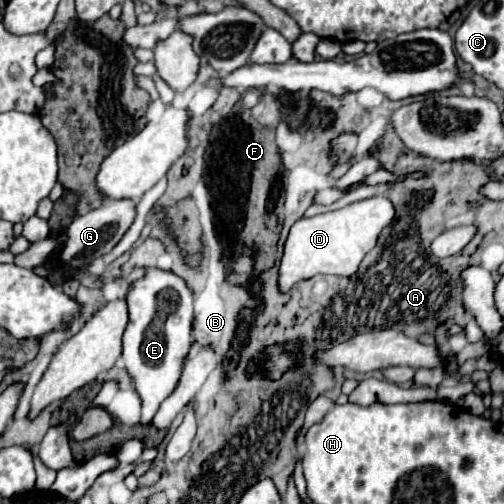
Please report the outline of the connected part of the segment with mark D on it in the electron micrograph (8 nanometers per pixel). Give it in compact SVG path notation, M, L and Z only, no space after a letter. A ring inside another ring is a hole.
M387 197L361 199L337 211L329 211L309 219L299 219L289 229L289 235L283 245L283 257L279 265L281 293L287 293L299 281L307 281L315 275L353 277L359 271L363 257L377 245L381 231L393 221L395 209Z

